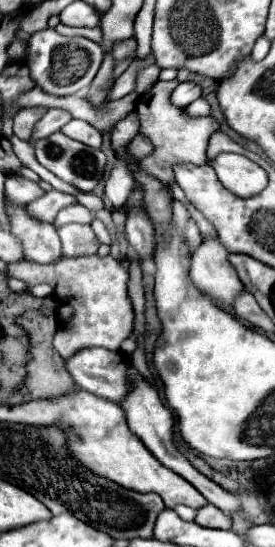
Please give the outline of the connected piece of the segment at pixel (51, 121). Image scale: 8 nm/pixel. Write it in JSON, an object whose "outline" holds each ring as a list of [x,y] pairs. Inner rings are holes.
{"outline":[[[51,108],[35,126],[33,130],[33,138],[31,142],[39,140],[39,138],[45,138],[57,130],[61,130],[61,126],[65,126],[65,122],[69,122],[73,116],[67,112],[67,110],[61,110],[61,108]]]}

